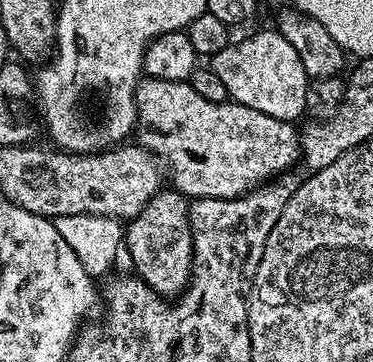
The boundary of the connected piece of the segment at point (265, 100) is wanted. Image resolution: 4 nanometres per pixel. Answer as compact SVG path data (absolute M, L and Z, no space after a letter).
M270 29L254 33L238 43L229 43L211 56L210 68L223 80L226 94L231 100L292 123L307 110L310 78L292 43L284 39L278 30Z

